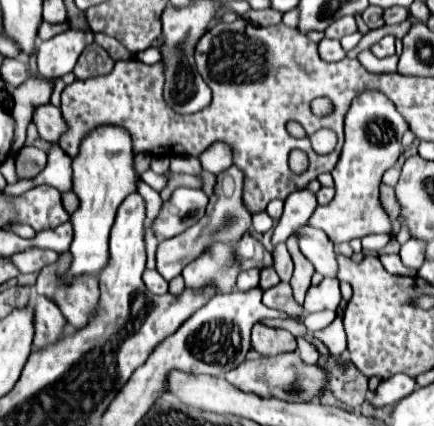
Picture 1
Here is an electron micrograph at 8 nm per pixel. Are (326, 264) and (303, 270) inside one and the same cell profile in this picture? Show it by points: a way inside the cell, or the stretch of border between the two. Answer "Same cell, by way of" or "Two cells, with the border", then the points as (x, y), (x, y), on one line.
Two cells, with the border (296, 233), (299, 239), (300, 250), (302, 251), (302, 254), (304, 254), (304, 256), (306, 256), (306, 258), (313, 264), (315, 271)

